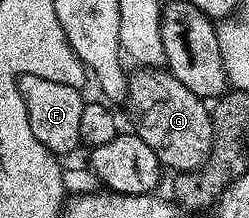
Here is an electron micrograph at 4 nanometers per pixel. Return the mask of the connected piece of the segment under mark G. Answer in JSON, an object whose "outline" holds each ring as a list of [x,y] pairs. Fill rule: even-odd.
{"outline":[[[166,68],[136,70],[136,74],[130,75],[125,99],[125,106],[131,109],[131,118],[135,121],[134,133],[157,152],[157,160],[168,171],[199,169],[209,156],[215,139],[215,124],[208,103],[189,92],[189,88]]]}

